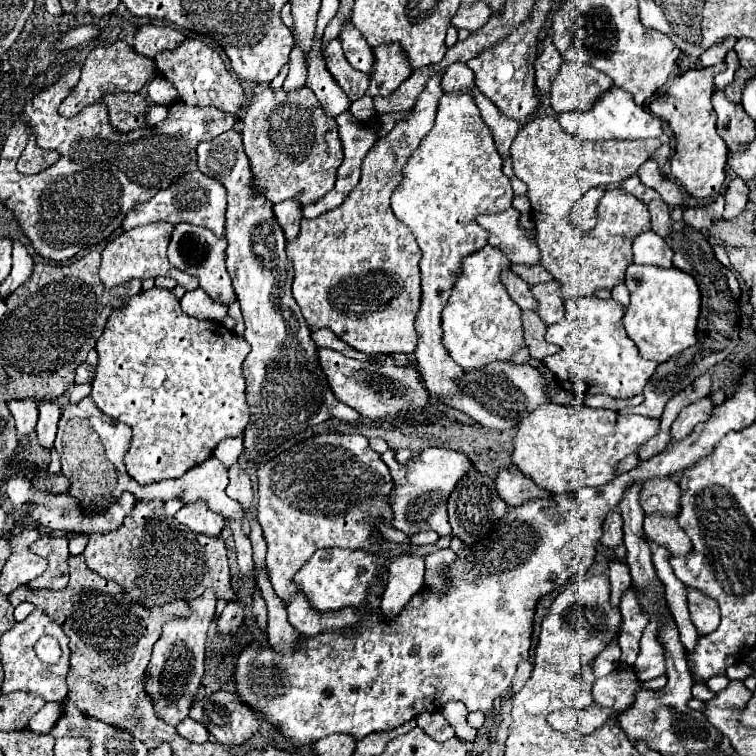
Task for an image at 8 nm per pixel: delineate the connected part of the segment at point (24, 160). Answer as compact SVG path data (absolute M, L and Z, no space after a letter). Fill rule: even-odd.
M30 139L26 149L22 151L20 159L18 159L18 171L24 173L24 175L34 175L34 173L40 173L44 171L46 167L50 167L52 163L58 161L58 151L44 151L44 149L38 149L36 141Z

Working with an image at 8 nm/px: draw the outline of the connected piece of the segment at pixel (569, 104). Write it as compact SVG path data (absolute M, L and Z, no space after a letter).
M562 63L550 87L550 105L556 113L590 109L612 87L612 79L582 63Z

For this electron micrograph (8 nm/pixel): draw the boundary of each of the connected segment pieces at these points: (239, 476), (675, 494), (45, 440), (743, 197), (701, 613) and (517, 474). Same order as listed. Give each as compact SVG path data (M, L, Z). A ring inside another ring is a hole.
M234 463L228 469L228 477L230 477L230 483L226 487L226 495L230 495L230 499L242 503L242 507L248 509L252 503L252 483L250 483L248 475L242 471L242 467L238 463Z
M650 479L650 483L644 483L644 487L640 491L640 505L642 505L646 515L656 513L656 511L676 515L680 509L680 487L678 487L678 483L674 483L672 479Z
M40 399L38 401L38 425L36 425L36 435L42 447L52 449L54 439L56 439L56 427L60 421L60 407L54 401Z
M732 179L726 187L726 207L724 207L724 219L734 219L736 215L740 215L748 203L748 185L744 179Z
M688 591L688 609L698 635L712 633L718 627L720 611L714 599L702 595L700 591Z
M518 469L500 471L496 477L496 489L508 507L518 507L530 499L550 495L550 491L538 487L528 475Z

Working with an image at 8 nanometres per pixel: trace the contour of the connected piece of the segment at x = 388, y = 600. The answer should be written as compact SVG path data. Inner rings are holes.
M404 555L394 557L388 569L388 585L382 595L382 611L384 615L398 615L410 597L424 587L424 557L420 555Z

